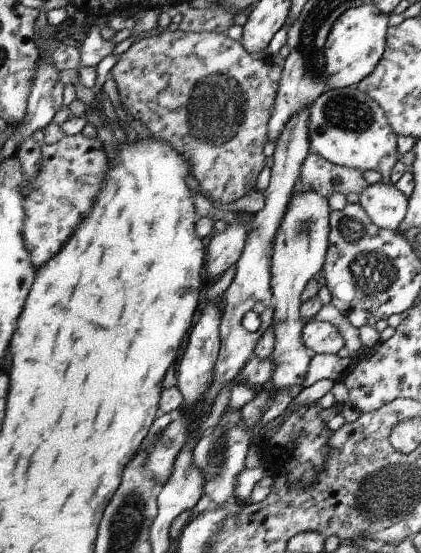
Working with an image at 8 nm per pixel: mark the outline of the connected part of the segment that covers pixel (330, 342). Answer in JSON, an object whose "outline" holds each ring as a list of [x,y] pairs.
{"outline":[[[324,318],[305,324],[302,339],[303,344],[312,354],[335,355],[344,347],[339,329]]]}

